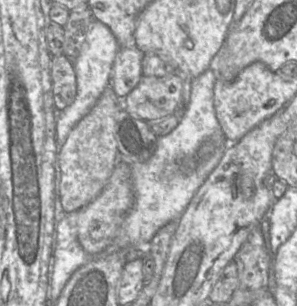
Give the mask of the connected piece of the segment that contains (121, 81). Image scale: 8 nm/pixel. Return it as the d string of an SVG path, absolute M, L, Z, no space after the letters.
M138 47L119 49L110 78L117 96L125 98L140 82L143 56L144 52Z

